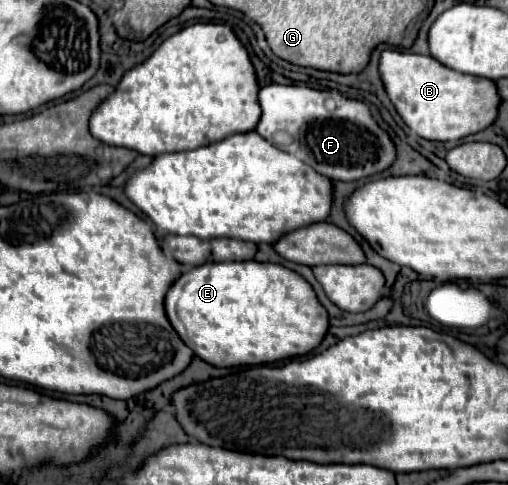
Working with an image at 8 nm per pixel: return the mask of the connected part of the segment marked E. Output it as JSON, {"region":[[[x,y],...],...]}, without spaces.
{"region":[[[207,261],[181,273],[167,289],[165,313],[193,353],[215,367],[263,365],[305,355],[321,343],[329,327],[327,311],[301,275],[259,261]]]}

